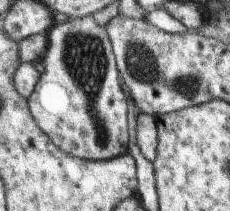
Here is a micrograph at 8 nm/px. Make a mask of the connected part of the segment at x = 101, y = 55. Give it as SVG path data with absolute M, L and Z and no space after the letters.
M83 16L82 18L67 19L65 23L59 24L57 26L52 26L47 35L47 47L45 51L41 54L38 62L43 66L43 71L39 74L37 78L37 83L31 91L31 95L26 97L27 107L31 117L33 117L37 127L47 135L49 141L53 143L55 147L58 147L62 152L72 155L73 157L78 157L79 159L86 160L106 160L111 159L120 155L127 154L127 103L126 97L121 91L121 83L119 72L116 68L116 63L114 62L114 55L111 49L111 44L109 39L107 39L107 33L105 33L105 26L97 25L93 21L92 16Z

